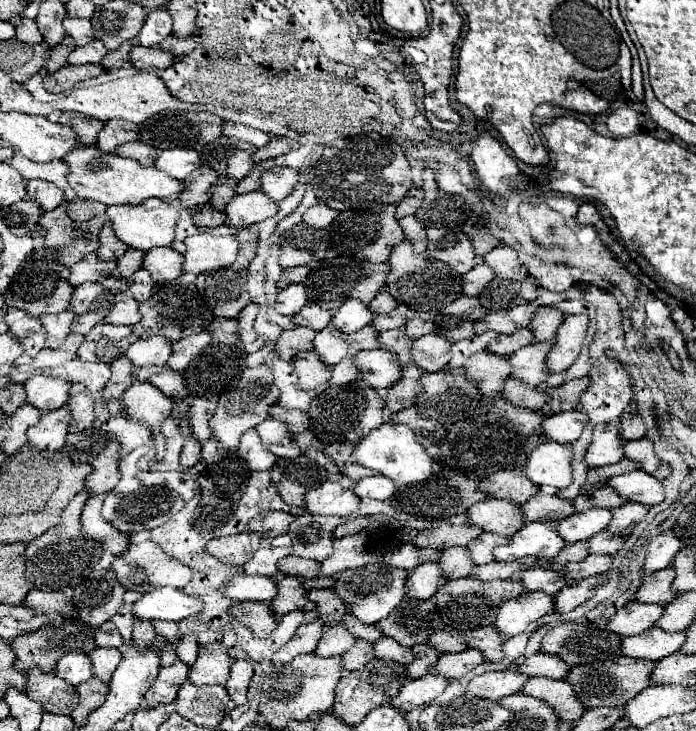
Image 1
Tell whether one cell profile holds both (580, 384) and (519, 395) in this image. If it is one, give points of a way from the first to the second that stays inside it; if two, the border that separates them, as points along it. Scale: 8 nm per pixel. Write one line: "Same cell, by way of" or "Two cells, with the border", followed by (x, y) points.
Two cells, with the border (546, 410), (548, 389)

